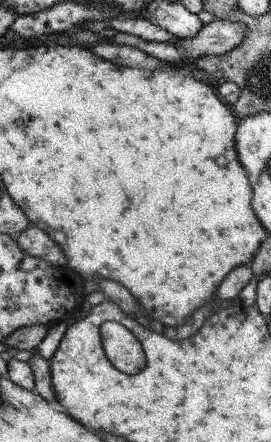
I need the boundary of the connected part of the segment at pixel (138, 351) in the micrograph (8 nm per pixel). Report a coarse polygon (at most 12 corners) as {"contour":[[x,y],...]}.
{"contour":[[116,320],[99,327],[102,348],[121,372],[141,372],[145,353]]}

